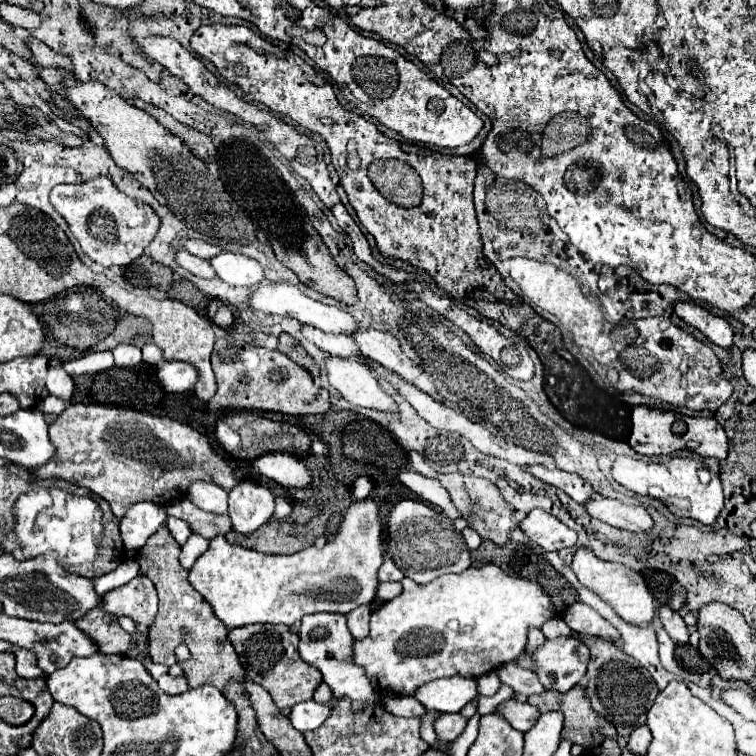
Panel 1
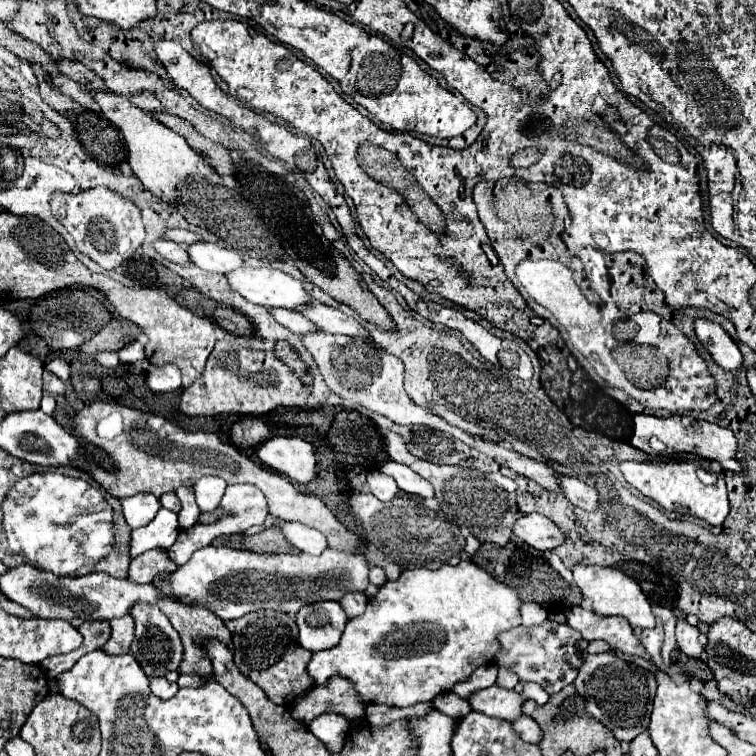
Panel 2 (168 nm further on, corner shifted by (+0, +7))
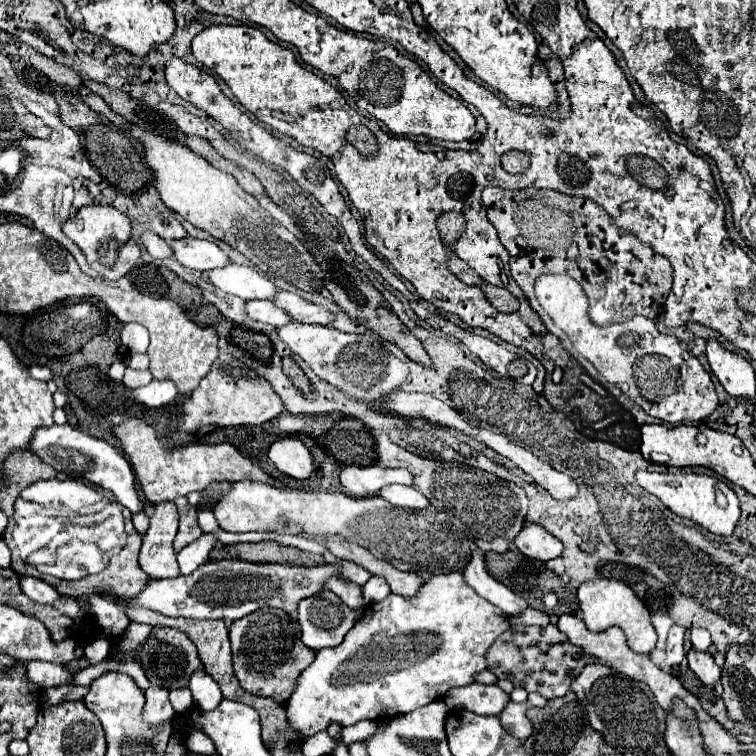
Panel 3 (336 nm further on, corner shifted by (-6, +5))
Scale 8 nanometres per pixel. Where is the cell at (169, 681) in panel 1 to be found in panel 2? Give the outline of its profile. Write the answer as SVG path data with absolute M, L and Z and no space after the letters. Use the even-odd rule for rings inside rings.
M152 678L150 680L150 686L152 686L152 692L158 696L158 698L172 698L176 692L178 692L178 684L174 682L168 682L166 678Z

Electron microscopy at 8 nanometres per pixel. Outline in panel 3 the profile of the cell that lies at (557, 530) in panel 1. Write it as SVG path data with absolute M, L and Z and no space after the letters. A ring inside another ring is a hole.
M540 524L524 526L514 538L514 546L528 558L548 562L562 554L562 542L548 534Z

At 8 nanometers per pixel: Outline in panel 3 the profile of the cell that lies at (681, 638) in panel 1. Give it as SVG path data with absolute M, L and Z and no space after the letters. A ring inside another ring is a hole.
M690 650L688 652L688 666L704 686L714 690L716 684L720 682L720 666L716 666L714 658L708 652Z

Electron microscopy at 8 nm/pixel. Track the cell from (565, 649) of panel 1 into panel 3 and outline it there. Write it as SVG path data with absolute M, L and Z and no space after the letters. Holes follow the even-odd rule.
M512 626L496 638L496 642L486 652L488 670L498 678L506 678L514 688L524 688L526 692L538 692L544 698L564 696L570 690L572 680L582 672L588 656L582 648L570 644L566 634L556 626Z

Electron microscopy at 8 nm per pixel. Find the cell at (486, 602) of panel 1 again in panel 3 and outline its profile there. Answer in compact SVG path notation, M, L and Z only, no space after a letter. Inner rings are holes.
M450 572L450 574L440 574L440 576L432 576L422 588L420 592L414 596L414 598L402 598L398 594L390 594L386 600L382 602L376 602L376 604L370 604L366 606L362 618L356 622L354 630L350 630L344 638L344 642L340 646L334 646L334 648L322 648L316 652L316 660L298 676L296 680L296 688L290 696L290 700L284 704L286 708L286 716L288 716L288 726L292 732L298 732L302 736L314 736L316 732L320 730L326 730L330 724L338 724L338 726L352 726L360 720L390 720L398 714L406 714L406 712L412 712L424 704L430 704L434 700L442 700L446 696L446 692L450 688L456 688L456 686L466 686L466 684L472 684L474 682L474 674L476 672L482 672L486 670L486 652L488 648L494 644L494 640L506 632L510 628L508 624L508 618L502 614L502 610L498 610L494 604L490 604L488 600L484 600L482 596L478 596L462 578L460 572Z

